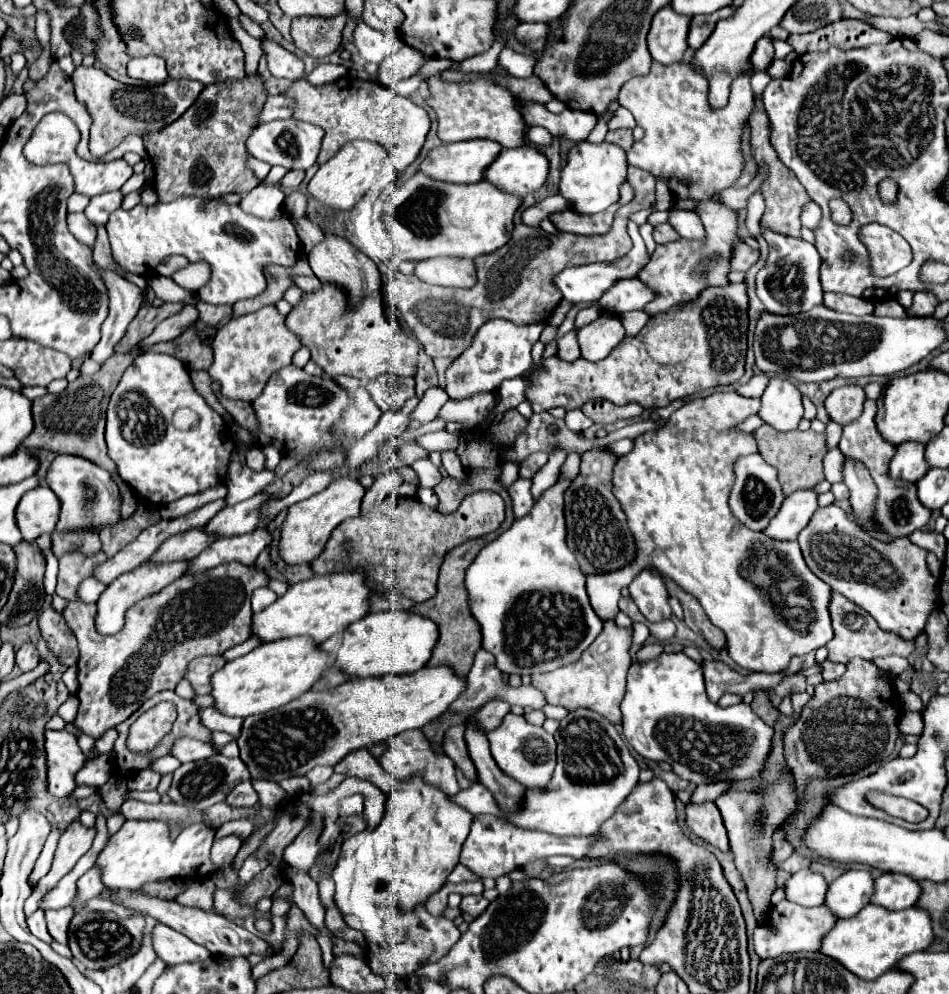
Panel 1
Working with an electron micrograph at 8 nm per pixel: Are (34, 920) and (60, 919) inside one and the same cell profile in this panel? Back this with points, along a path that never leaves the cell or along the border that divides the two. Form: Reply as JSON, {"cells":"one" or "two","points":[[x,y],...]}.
{"cells":"two","points":[[46,911],[45,918],[47,928],[49,934],[51,935],[51,938],[53,938],[53,941]]}

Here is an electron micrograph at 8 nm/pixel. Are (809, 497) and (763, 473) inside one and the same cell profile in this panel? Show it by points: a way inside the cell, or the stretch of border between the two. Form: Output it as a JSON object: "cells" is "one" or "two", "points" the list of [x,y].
{"cells":"two","points":[[763,531],[767,524],[770,524],[770,521],[774,519],[775,514],[779,511],[786,497]]}

